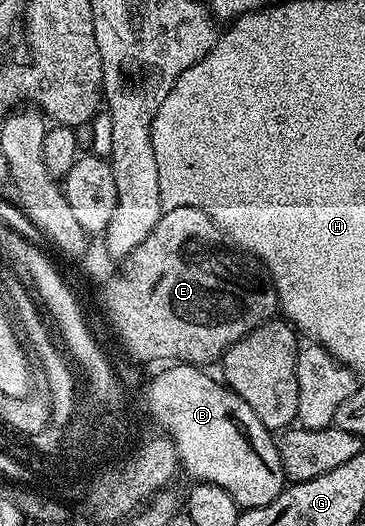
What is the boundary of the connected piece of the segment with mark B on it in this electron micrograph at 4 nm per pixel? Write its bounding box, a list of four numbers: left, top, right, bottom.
[148,364,286,508]

